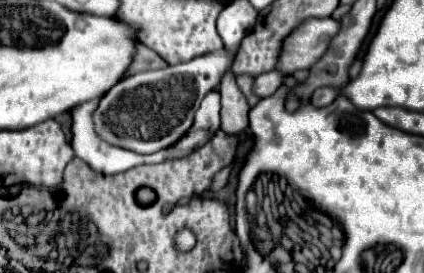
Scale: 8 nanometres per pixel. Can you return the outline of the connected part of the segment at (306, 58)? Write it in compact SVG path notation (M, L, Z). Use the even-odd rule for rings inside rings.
M331 17L307 19L285 39L283 43L285 53L281 55L277 69L285 75L297 69L311 69L327 51L337 31L339 31L339 21Z

